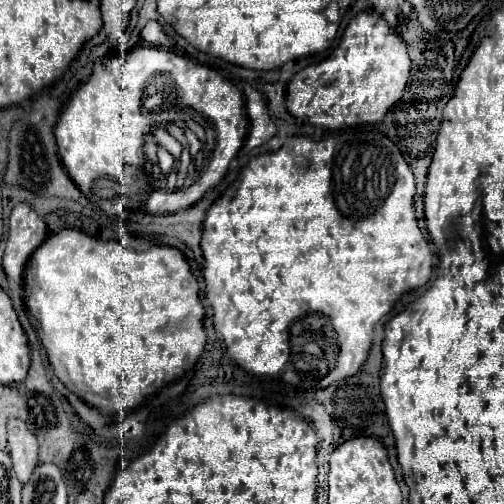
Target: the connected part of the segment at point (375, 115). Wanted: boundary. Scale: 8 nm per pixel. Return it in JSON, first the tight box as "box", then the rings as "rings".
{"box":[288,10,410,128],"rings":[[[364,10],[350,20],[330,58],[306,66],[288,84],[290,114],[322,128],[376,124],[394,106],[406,88],[410,56],[400,34],[392,32],[384,16]]]}

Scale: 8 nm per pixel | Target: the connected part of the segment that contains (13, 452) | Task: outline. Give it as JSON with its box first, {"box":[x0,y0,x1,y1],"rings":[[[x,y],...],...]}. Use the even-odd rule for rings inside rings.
{"box":[8,418,38,484],"rings":[[[20,418],[8,420],[8,452],[14,462],[14,472],[24,484],[26,478],[30,478],[30,472],[38,464],[38,444],[36,436],[28,430],[26,422]]]}

